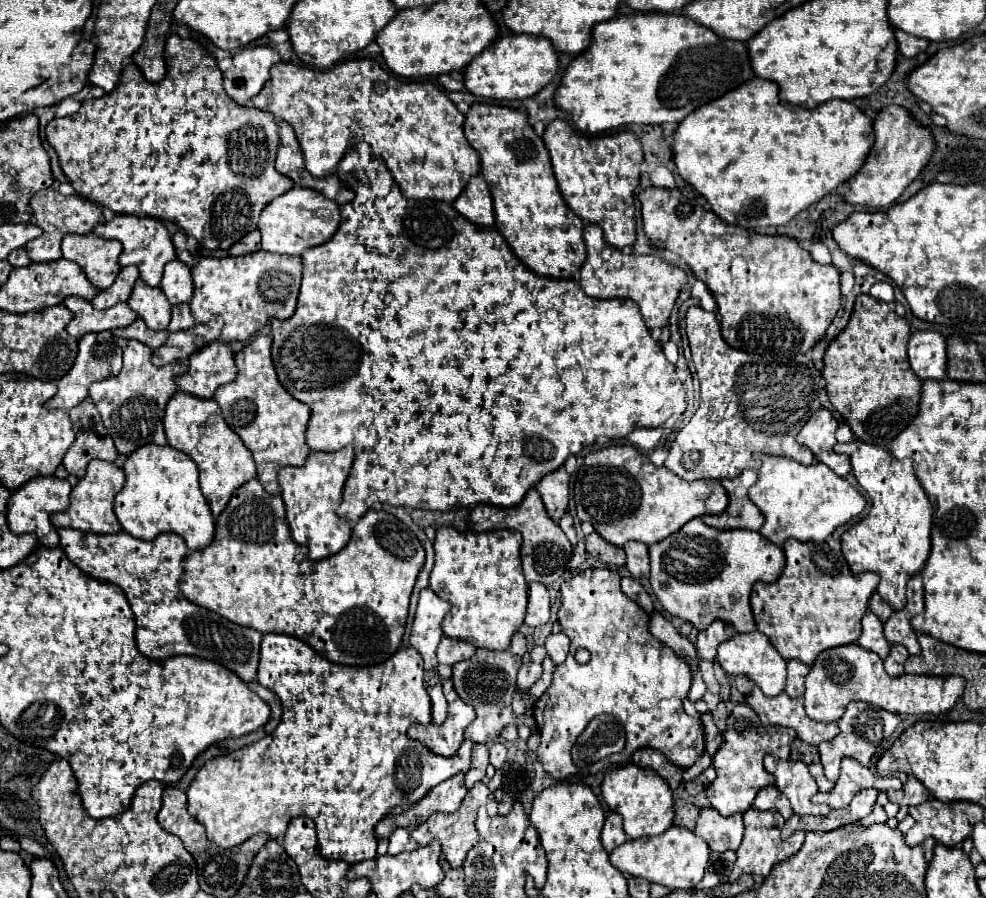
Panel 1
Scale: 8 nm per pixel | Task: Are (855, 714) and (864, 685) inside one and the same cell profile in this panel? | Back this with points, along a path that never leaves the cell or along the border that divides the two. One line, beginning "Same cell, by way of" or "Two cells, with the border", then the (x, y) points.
Two cells, with the border (837, 723), (843, 717), (847, 706), (854, 701), (868, 702), (873, 706), (878, 706), (883, 710), (888, 710), (901, 716)

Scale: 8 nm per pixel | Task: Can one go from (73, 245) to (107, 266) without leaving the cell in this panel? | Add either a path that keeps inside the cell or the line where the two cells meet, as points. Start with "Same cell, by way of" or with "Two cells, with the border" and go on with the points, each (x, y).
Same cell, by way of (90, 259)

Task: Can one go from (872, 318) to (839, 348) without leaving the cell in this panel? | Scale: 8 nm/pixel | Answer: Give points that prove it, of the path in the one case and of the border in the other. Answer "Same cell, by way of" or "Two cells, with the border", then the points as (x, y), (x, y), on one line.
Same cell, by way of (869, 325), (876, 332), (858, 346)

